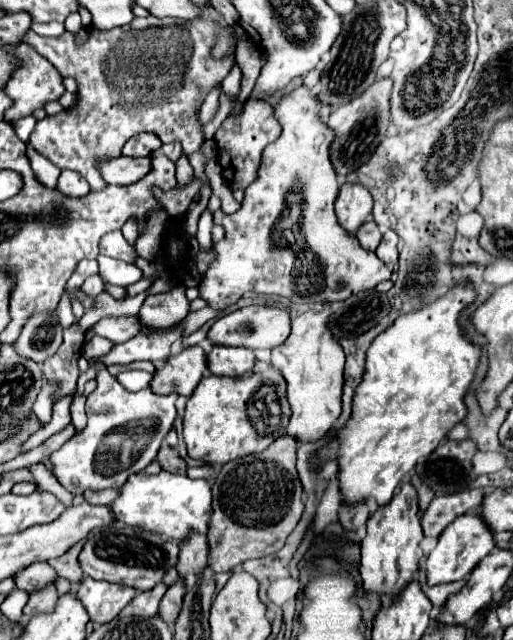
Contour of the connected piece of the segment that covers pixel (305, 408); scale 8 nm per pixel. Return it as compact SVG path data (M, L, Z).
M324 304L322 312L308 310L306 314L296 316L296 320L292 322L290 336L282 346L272 350L270 358L270 364L288 382L288 402L292 408L292 416L286 434L300 444L324 438L340 416L340 398L344 384L344 350L336 340L332 340L332 334L326 328L330 312L330 304Z

